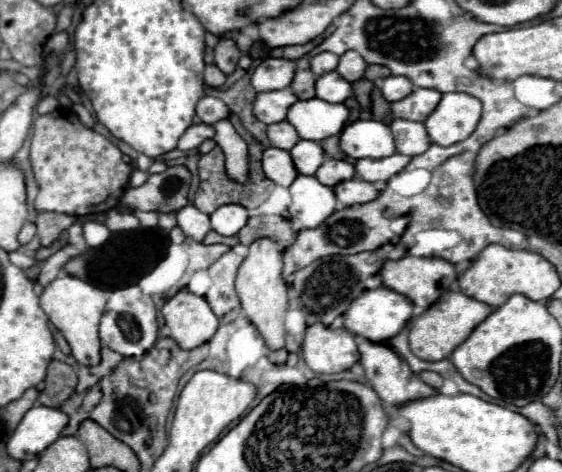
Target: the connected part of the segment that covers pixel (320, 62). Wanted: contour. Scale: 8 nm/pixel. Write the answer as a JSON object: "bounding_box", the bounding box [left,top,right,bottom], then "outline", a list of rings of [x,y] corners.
{"bounding_box":[310,53,340,77],"outline":[[[318,53],[310,59],[310,69],[316,77],[320,77],[320,75],[336,69],[336,59],[340,59],[340,57],[332,55],[332,53]]]}

